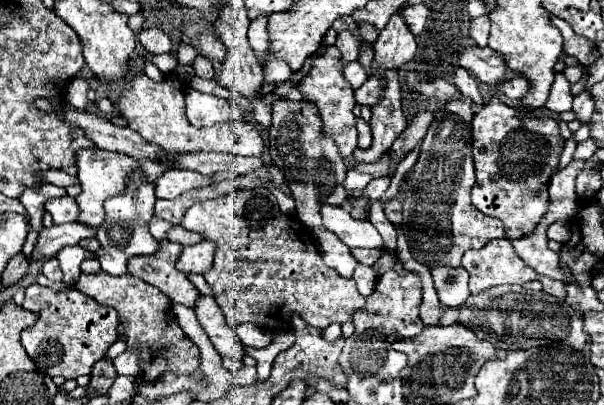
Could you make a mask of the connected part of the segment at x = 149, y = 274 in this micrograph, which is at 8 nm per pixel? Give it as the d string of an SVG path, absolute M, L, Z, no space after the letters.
M168 240L160 241L159 245L159 250L152 256L132 258L128 262L128 272L156 286L172 302L194 308L196 298L200 298L200 292L184 274L176 270L176 258L182 252L182 245Z

